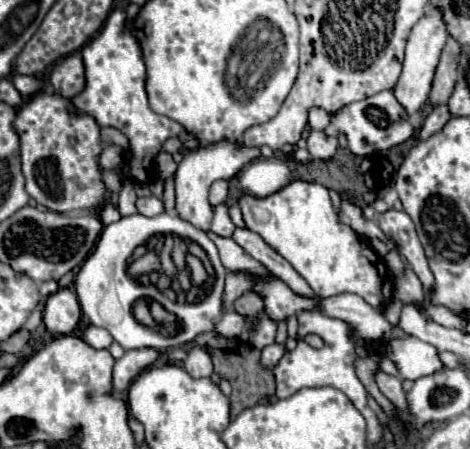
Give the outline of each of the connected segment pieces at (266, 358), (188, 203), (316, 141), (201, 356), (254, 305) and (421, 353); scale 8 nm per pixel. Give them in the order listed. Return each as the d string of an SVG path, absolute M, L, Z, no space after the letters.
M273 342L271 346L265 346L265 348L263 348L263 354L261 354L261 364L263 364L265 368L275 368L275 364L281 360L283 352L285 352L285 344Z
M219 140L213 144L205 144L199 146L195 150L189 150L183 160L177 166L175 172L175 196L177 196L177 214L181 218L185 218L187 222L191 222L193 226L197 226L199 230L209 230L211 226L211 218L213 218L213 208L207 202L209 196L209 188L215 180L233 180L245 164L249 164L251 160L259 158L261 152L259 148L247 148L239 142L229 142L229 140Z
M311 132L307 138L307 150L315 160L323 160L323 162L331 160L335 156L337 148L339 148L337 138L325 136L323 132Z
M193 346L193 348L187 350L187 358L183 360L183 366L193 378L205 378L205 376L213 374L211 358L199 346Z
M245 292L241 298L237 298L235 300L235 310L239 312L239 314L245 314L247 316L247 320L251 320L251 318L255 318L261 310L263 310L263 296L259 296L257 292Z
M415 336L389 340L387 358L395 364L401 380L417 380L445 368L439 360L439 350Z

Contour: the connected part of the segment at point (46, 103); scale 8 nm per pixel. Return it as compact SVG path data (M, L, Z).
M37 92L17 108L13 128L21 140L21 170L27 194L51 212L67 214L73 210L101 210L107 186L99 166L101 128L93 116L77 116L71 100L61 94Z

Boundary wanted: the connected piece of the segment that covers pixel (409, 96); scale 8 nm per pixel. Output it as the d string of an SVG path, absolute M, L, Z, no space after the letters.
M431 6L423 14L423 18L413 26L413 30L409 34L407 48L405 48L403 72L401 72L399 82L393 90L395 98L405 106L405 110L409 110L409 116L419 112L429 98L429 90L431 90L431 82L433 82L435 68L437 68L437 62L439 62L439 54L441 54L441 48L445 46L447 36L449 34L447 34L447 28L445 28L445 22L443 22L443 12L441 12L439 6Z

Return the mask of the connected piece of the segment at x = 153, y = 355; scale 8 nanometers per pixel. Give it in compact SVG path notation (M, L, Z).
M143 348L143 350L129 350L125 352L123 358L119 358L113 366L113 392L121 394L123 390L129 388L129 384L133 382L133 378L149 368L155 360L157 360L159 352L153 348Z

